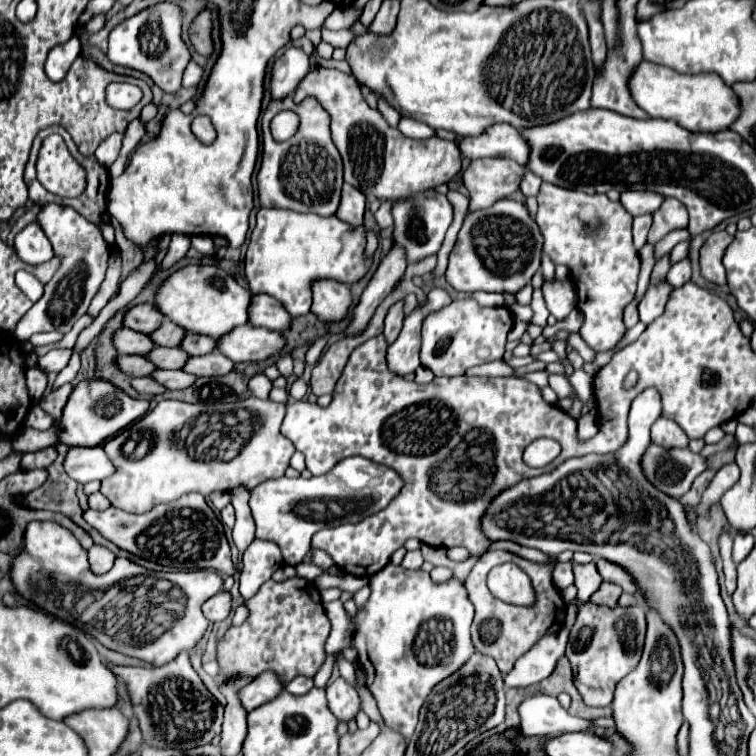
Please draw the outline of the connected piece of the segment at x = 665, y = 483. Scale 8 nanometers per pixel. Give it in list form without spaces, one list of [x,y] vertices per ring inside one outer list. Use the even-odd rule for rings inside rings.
[[[651,444],[643,456],[643,468],[661,492],[681,498],[691,488],[691,482],[709,466],[705,456],[693,454],[689,448],[665,450]]]

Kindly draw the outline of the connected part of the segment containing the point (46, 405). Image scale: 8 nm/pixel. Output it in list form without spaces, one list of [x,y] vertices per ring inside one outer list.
[[[63,384],[61,388],[57,388],[57,390],[51,390],[51,392],[47,392],[37,404],[45,410],[45,412],[49,412],[53,418],[59,418],[59,414],[61,414],[61,408],[65,406],[65,400],[69,398],[69,392],[71,392],[71,384]]]

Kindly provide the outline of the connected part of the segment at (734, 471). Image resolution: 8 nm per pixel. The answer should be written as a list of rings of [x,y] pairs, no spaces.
[[[735,462],[733,464],[725,464],[723,468],[719,468],[719,472],[713,478],[713,482],[703,492],[703,502],[709,504],[709,506],[715,504],[715,498],[721,498],[737,480],[739,480],[737,464]]]

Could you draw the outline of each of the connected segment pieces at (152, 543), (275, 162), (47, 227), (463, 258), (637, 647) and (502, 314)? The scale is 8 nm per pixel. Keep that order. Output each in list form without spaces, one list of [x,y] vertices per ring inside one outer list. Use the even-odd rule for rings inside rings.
[[[185,494],[173,504],[157,504],[155,508],[139,516],[123,512],[113,506],[109,506],[103,512],[87,510],[83,512],[83,516],[87,524],[91,524],[101,536],[111,540],[115,546],[133,552],[137,556],[143,556],[151,562],[181,570],[213,568],[225,574],[233,572],[231,552],[223,526],[201,494]]]
[[[291,96],[271,100],[261,118],[263,128],[263,156],[257,174],[257,192],[263,208],[287,208],[295,212],[315,212],[319,216],[333,216],[339,208],[343,164],[331,140],[331,130],[299,130],[287,142],[275,142],[269,130],[271,118],[281,110],[295,110]]]
[[[49,204],[43,206],[37,216],[43,232],[47,234],[49,242],[53,244],[53,250],[57,256],[61,256],[61,268],[55,272],[53,280],[45,286],[45,294],[39,302],[35,302],[29,312],[19,320],[15,328],[15,336],[23,342],[27,342],[33,334],[39,332],[51,332],[59,330],[67,334],[75,320],[87,312],[91,298],[97,294],[105,272],[107,272],[107,258],[109,258],[109,246],[103,240],[103,234],[97,224],[85,220],[79,212],[75,212],[69,206]]]
[[[505,198],[495,202],[491,208],[473,212],[465,218],[457,244],[449,254],[445,276],[455,290],[509,292],[517,296],[517,292],[527,286],[533,274],[541,268],[541,252],[543,236],[527,206],[523,202]]]
[[[573,602],[577,606],[577,618],[571,628],[567,658],[573,666],[575,686],[587,706],[609,706],[613,702],[615,686],[625,678],[639,662],[645,640],[645,608],[609,608],[593,602]]]
[[[457,300],[433,312],[423,324],[421,366],[429,368],[435,376],[461,376],[467,368],[501,360],[505,352],[507,332],[513,328],[513,314],[501,308],[485,308],[475,300]]]

